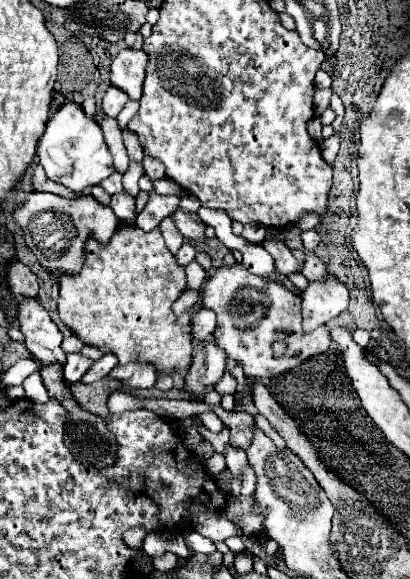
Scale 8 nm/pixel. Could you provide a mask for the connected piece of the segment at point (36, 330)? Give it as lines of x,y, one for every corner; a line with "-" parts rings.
21,300
19,316
21,332
25,336
27,350
45,364
65,364
67,354
61,350
63,334
49,318
49,312
39,304
39,300

